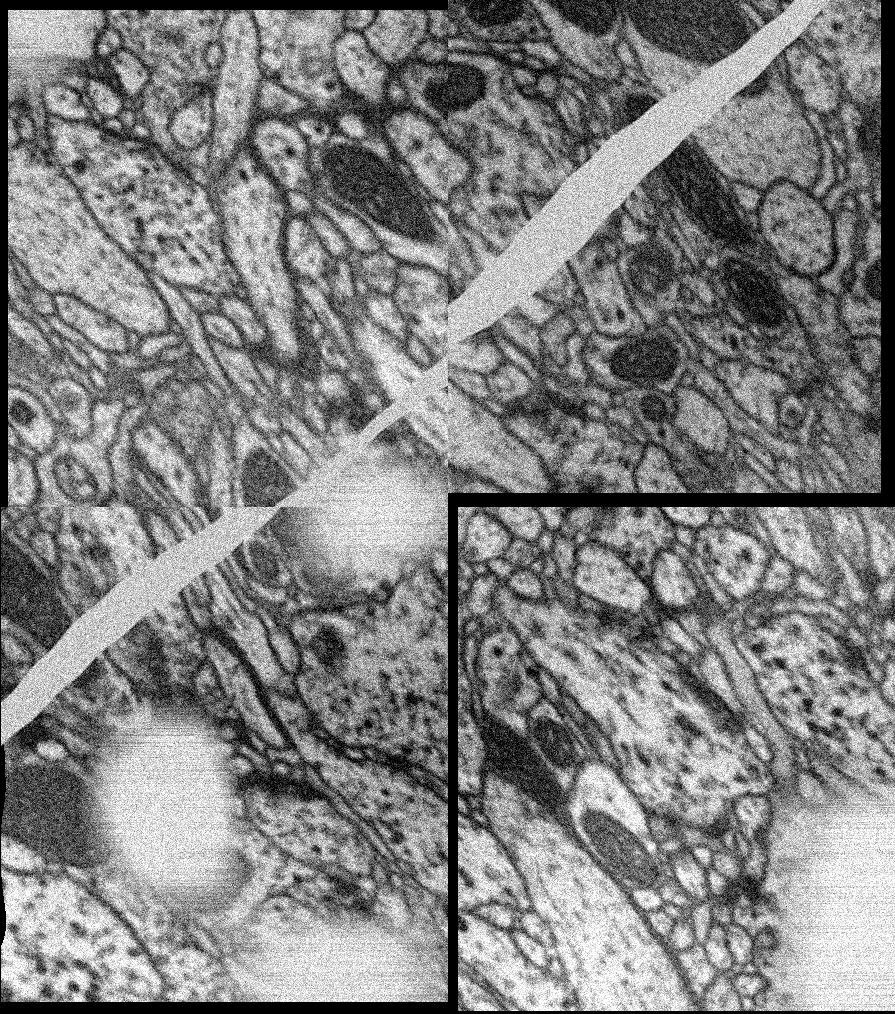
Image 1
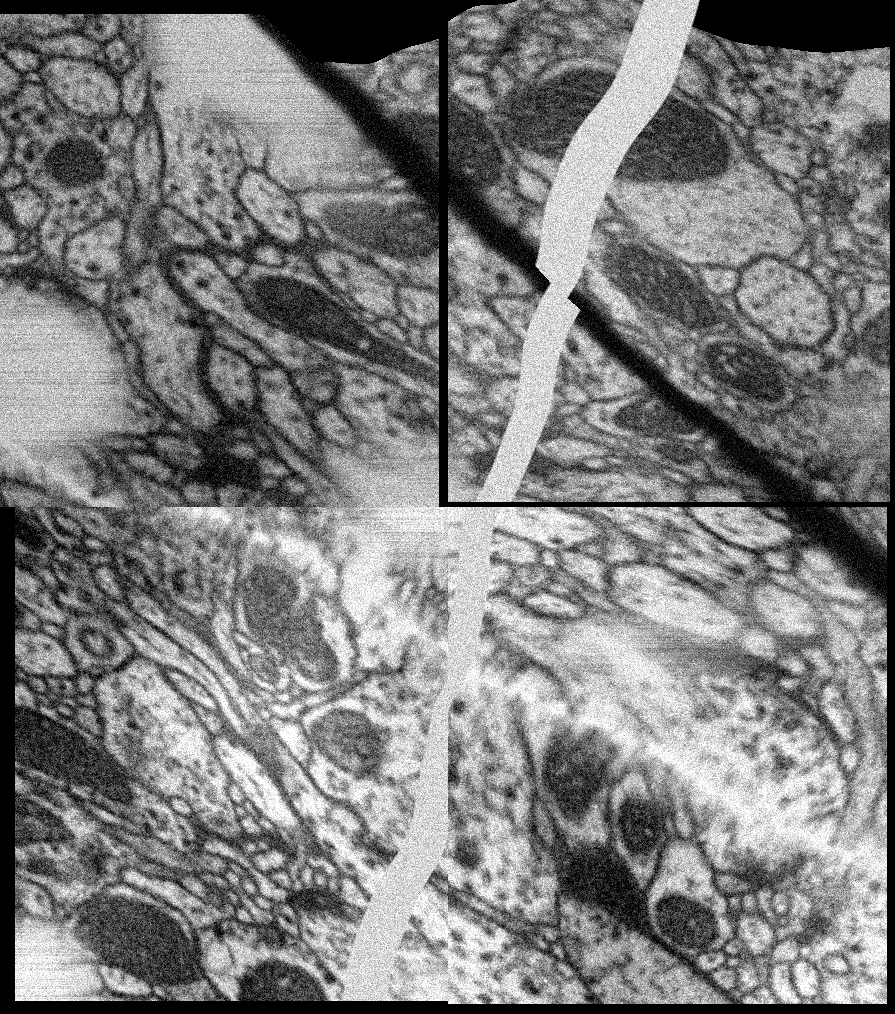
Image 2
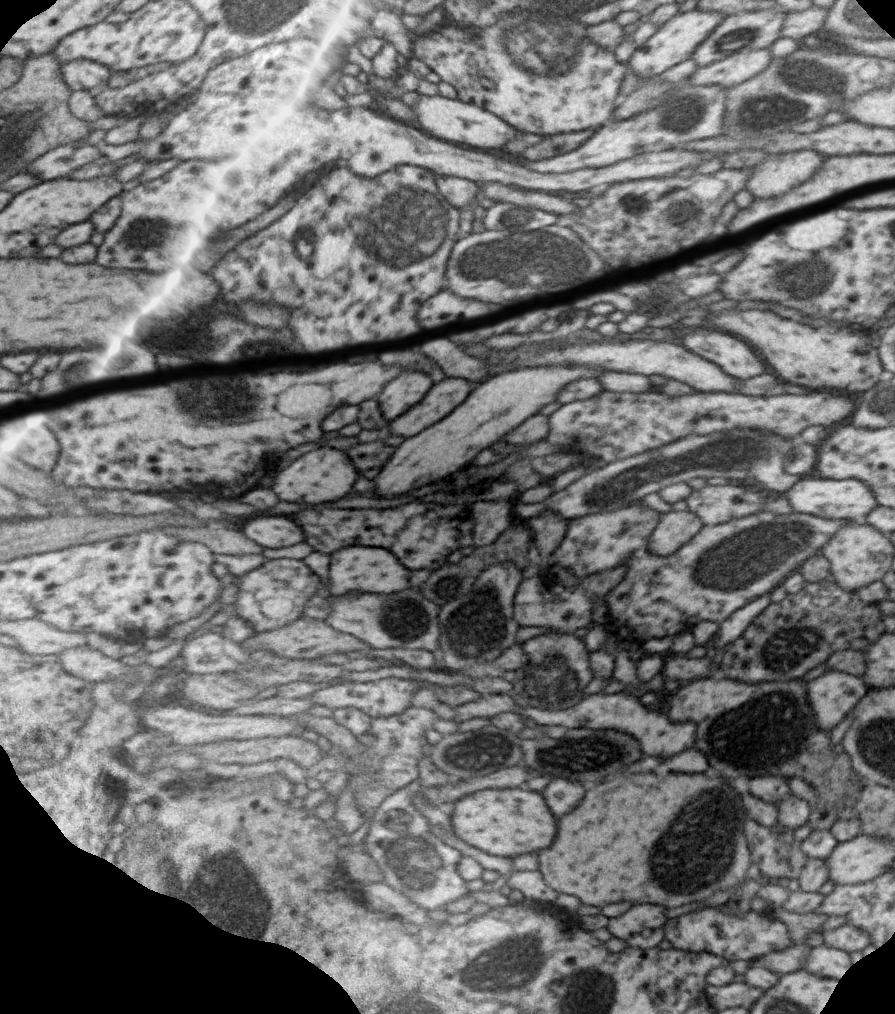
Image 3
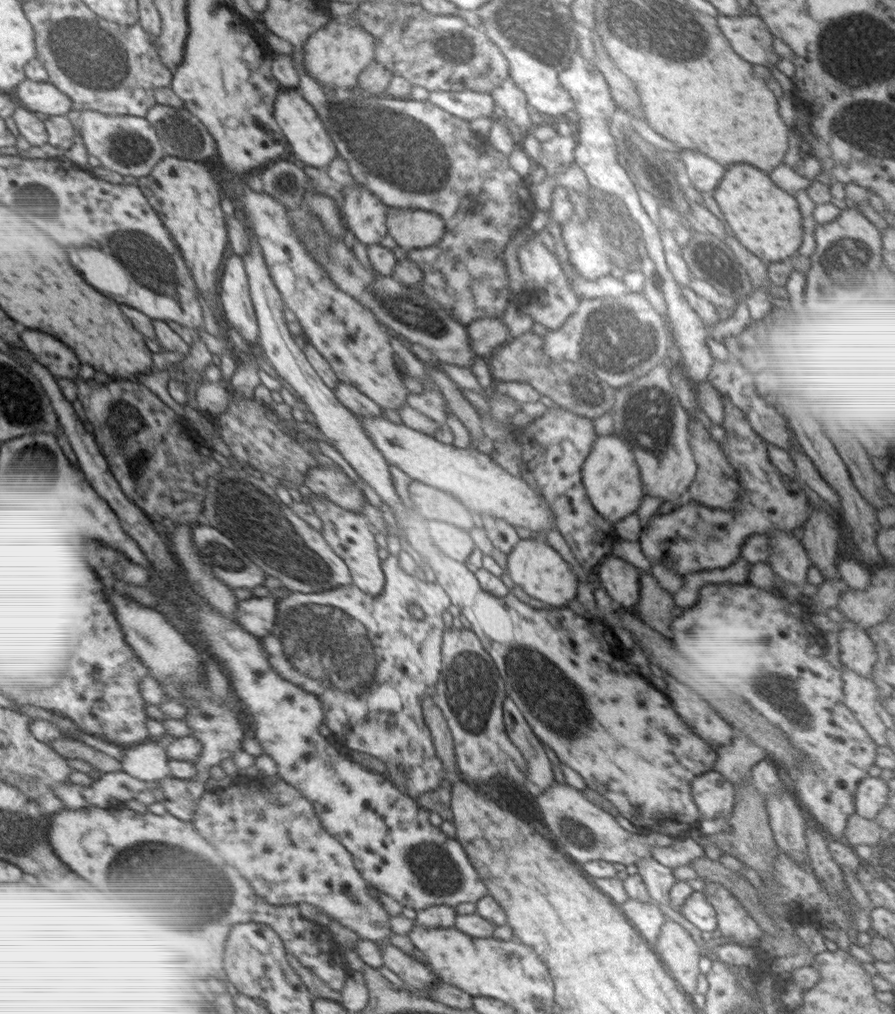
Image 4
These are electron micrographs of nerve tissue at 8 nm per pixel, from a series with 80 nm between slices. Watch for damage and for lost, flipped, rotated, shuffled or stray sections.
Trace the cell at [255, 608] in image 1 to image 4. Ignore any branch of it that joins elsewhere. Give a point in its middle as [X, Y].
[258, 614]

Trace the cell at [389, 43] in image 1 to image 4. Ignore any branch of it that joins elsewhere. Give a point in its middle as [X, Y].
[338, 54]

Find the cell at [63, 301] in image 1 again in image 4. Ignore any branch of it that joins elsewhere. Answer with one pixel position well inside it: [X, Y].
[51, 353]

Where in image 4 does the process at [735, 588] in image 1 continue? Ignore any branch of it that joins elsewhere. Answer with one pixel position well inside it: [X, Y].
[695, 540]

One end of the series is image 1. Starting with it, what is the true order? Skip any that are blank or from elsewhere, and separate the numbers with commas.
1, 2, 3, 4

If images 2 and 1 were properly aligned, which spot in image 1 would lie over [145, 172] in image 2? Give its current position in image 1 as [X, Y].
[239, 44]

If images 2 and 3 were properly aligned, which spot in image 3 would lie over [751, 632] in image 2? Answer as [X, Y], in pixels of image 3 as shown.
[271, 501]

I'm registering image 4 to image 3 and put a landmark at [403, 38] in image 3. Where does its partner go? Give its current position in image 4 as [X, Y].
[141, 749]

